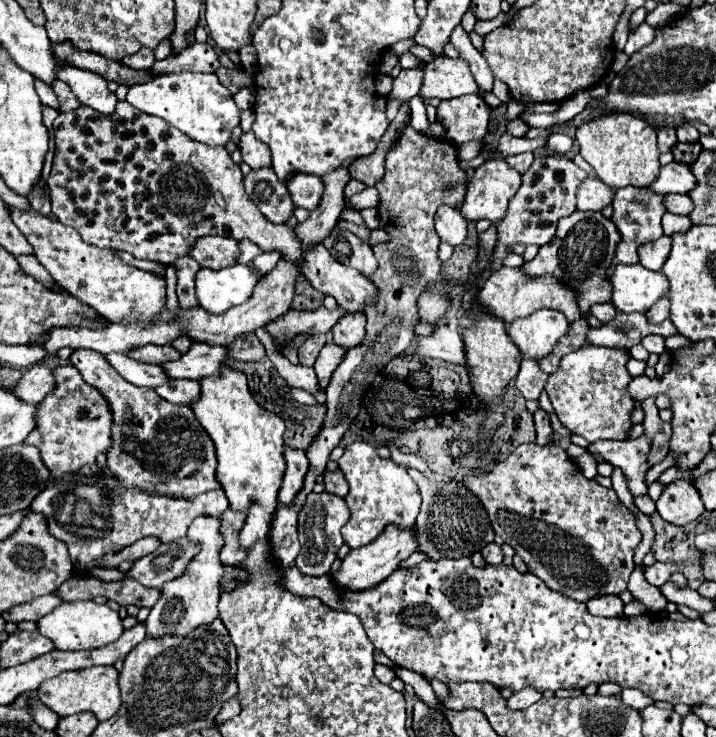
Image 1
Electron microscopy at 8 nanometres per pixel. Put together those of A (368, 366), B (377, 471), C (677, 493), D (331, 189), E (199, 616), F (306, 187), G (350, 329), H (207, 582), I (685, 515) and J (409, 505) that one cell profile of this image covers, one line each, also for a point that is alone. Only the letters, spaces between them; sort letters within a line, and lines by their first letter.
A
B J
C I
D
E H
F
G

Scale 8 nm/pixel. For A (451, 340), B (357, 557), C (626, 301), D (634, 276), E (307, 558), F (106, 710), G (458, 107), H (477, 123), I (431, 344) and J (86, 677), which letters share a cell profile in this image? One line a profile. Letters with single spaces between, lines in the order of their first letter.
A I
B
C D
E
F J
G H

